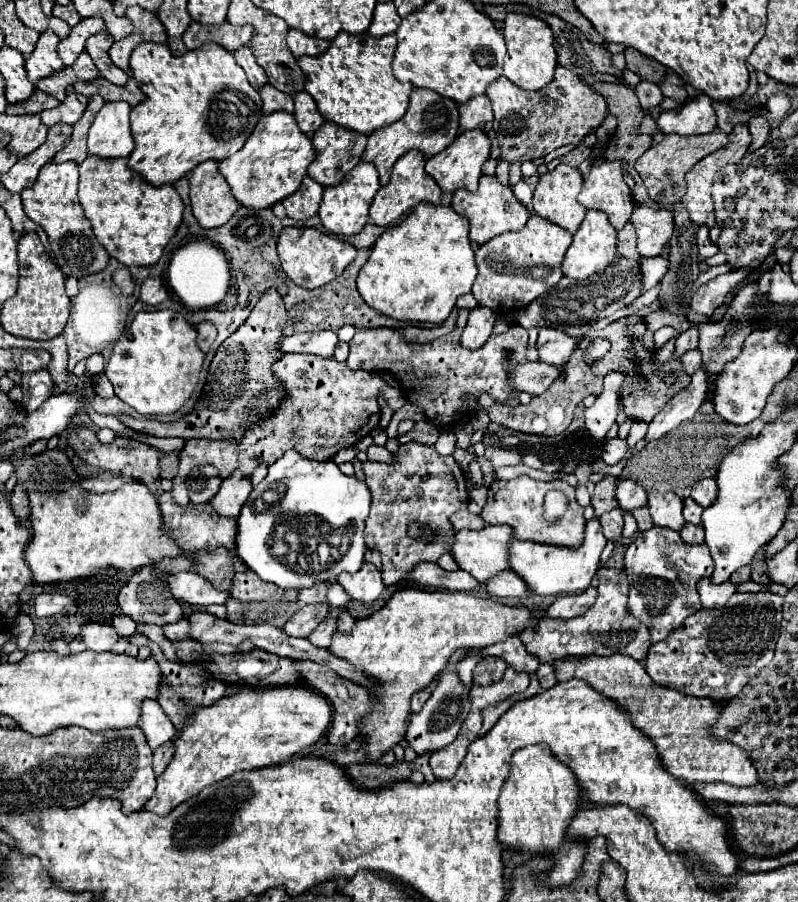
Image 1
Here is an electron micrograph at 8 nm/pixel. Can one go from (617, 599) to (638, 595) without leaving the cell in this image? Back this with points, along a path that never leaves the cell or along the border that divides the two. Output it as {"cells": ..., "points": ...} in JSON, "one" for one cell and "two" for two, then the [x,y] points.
{"cells":"two","points":[[623,568],[627,573],[629,583],[629,614],[632,614],[642,623],[645,623],[645,626],[649,627],[652,644]]}

